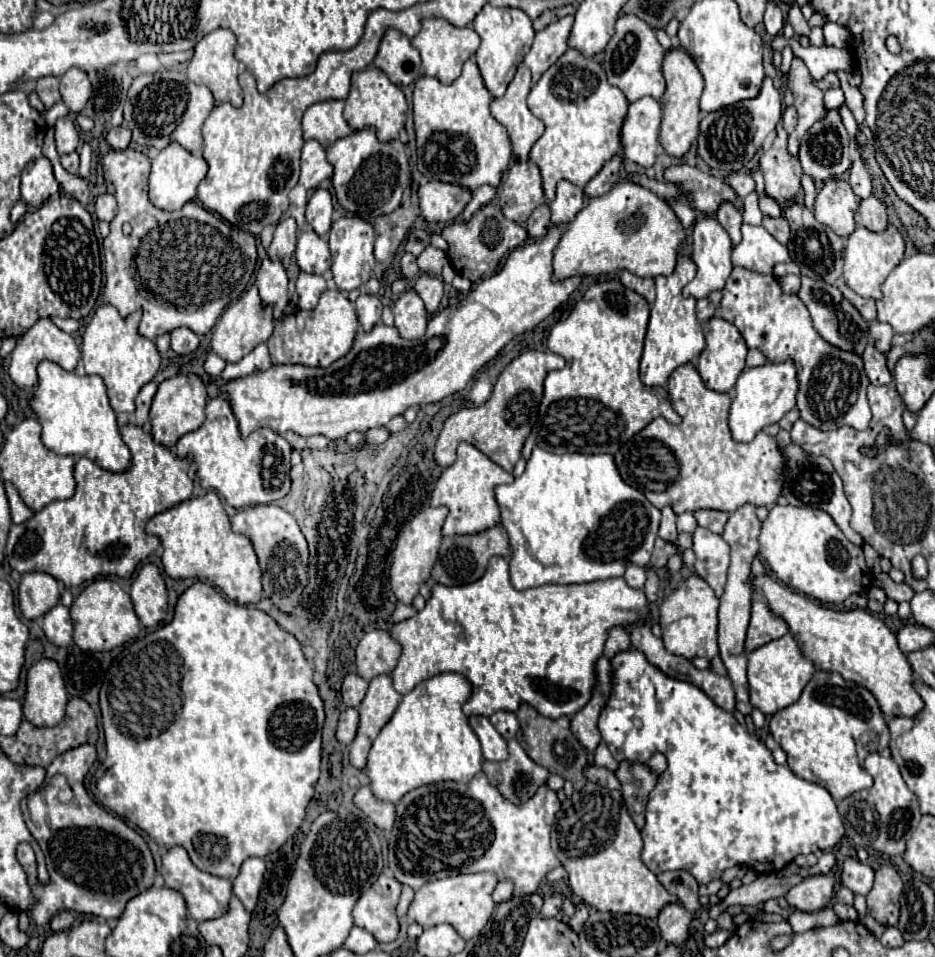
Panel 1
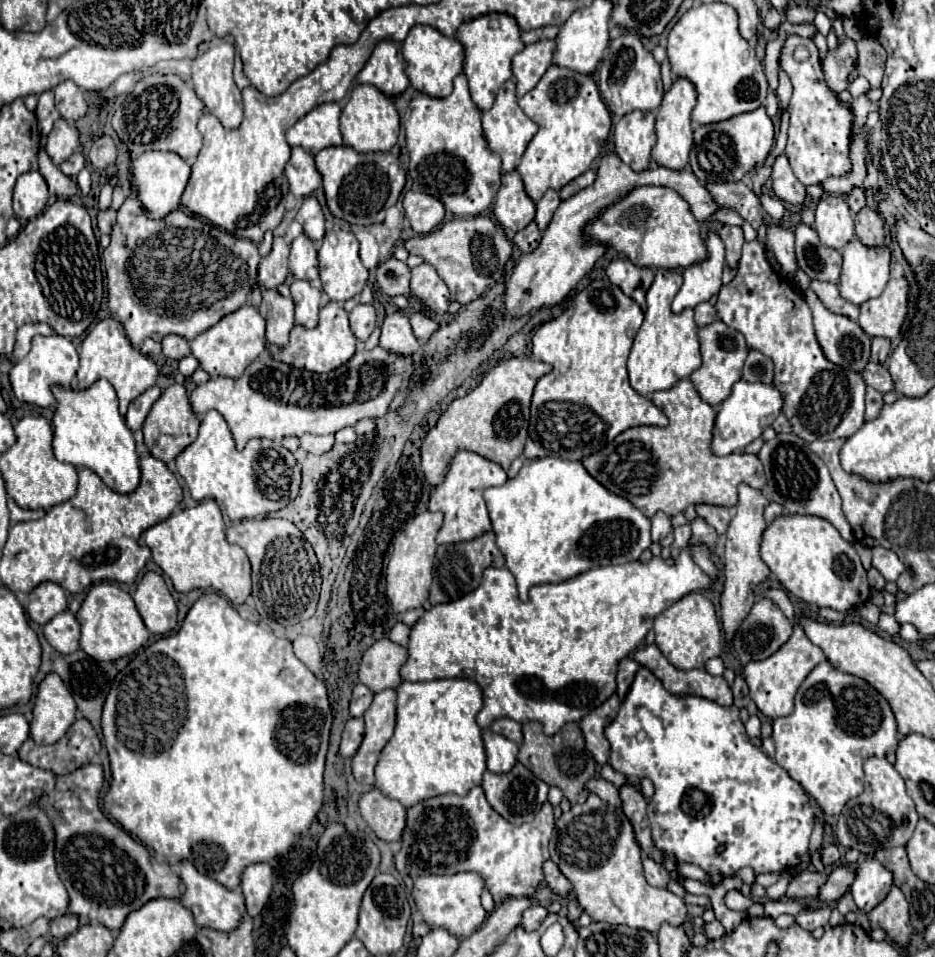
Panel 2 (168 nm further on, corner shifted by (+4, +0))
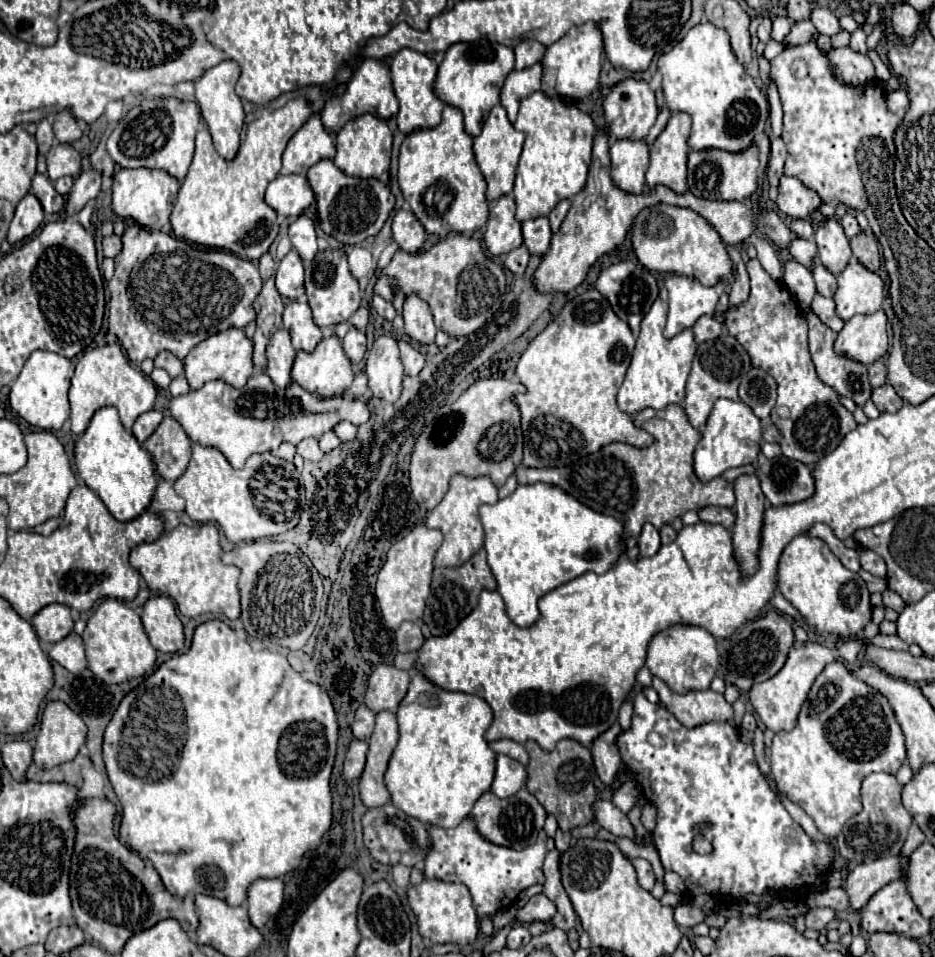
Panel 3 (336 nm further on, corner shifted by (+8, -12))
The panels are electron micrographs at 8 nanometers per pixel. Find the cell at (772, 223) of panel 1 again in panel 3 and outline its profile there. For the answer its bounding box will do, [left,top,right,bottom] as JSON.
[783,260,815,310]

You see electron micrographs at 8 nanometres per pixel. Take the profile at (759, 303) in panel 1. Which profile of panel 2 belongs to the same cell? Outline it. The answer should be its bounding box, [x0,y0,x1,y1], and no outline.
[715,242,865,444]

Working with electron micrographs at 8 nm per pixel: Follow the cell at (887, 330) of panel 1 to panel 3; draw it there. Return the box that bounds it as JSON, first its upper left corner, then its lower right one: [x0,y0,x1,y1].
[867,360,887,388]

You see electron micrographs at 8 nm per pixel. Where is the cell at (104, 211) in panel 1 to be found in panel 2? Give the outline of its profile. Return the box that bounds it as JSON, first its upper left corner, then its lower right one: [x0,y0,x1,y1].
[97,210,115,234]

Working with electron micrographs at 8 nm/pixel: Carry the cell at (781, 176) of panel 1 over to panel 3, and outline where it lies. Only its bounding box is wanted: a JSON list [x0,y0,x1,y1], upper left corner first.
[777,176,821,218]

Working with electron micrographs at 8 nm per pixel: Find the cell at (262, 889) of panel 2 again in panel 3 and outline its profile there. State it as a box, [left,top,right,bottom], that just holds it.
[247,878,283,928]

